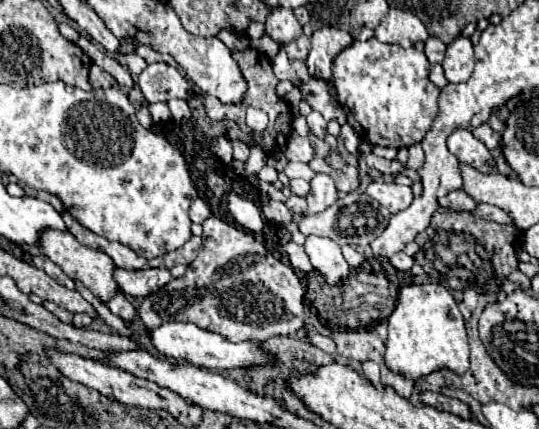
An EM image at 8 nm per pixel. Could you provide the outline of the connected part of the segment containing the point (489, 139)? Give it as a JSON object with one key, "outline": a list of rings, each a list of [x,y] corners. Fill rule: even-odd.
{"outline":[[[487,123],[479,125],[479,127],[473,131],[473,135],[475,135],[479,141],[483,141],[489,149],[495,149],[495,147],[499,145],[499,141],[501,141],[501,135],[499,135],[497,131],[493,131]]]}

